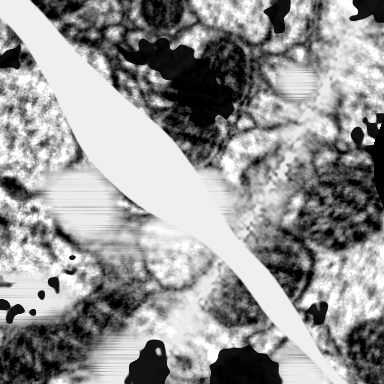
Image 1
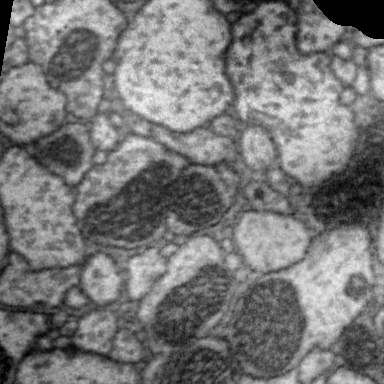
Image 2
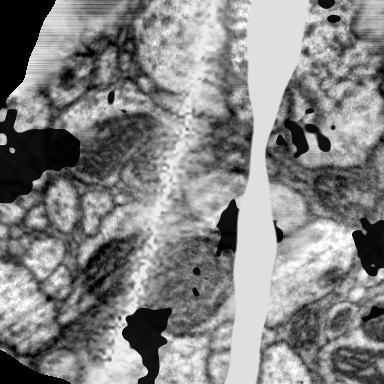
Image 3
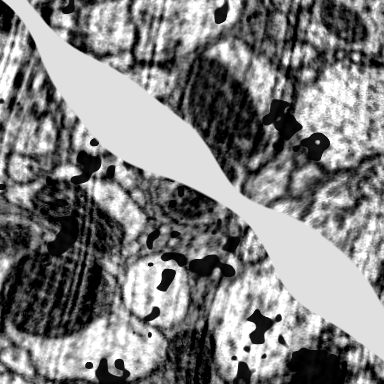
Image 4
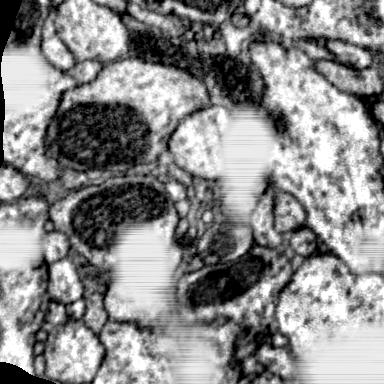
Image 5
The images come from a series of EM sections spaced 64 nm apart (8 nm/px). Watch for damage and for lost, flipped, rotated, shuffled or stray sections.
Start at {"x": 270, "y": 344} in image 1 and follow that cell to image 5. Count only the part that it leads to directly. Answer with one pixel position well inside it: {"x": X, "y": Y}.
{"x": 84, "y": 70}

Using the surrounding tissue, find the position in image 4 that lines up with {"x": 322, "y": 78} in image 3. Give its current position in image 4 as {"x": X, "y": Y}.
{"x": 343, "y": 226}

